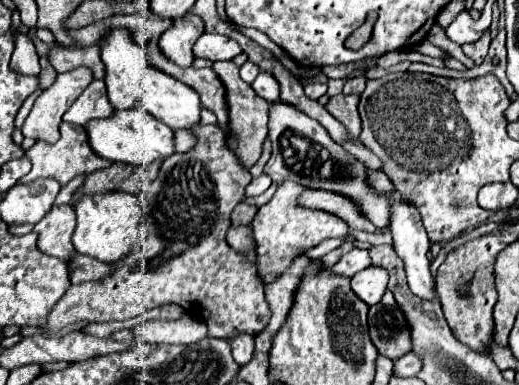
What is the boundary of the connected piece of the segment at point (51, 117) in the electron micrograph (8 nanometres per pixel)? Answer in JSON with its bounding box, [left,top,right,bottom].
[21,68,93,142]

